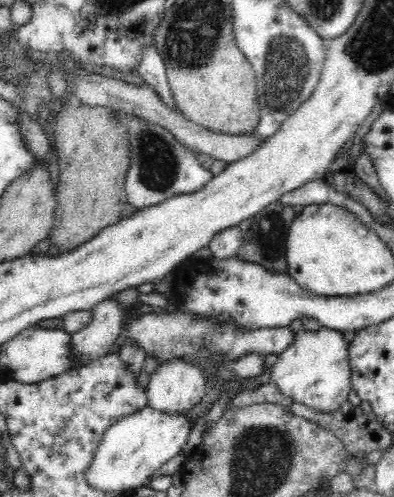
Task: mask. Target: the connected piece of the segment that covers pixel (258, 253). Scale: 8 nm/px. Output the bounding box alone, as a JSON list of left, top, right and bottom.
[237,201,296,273]

